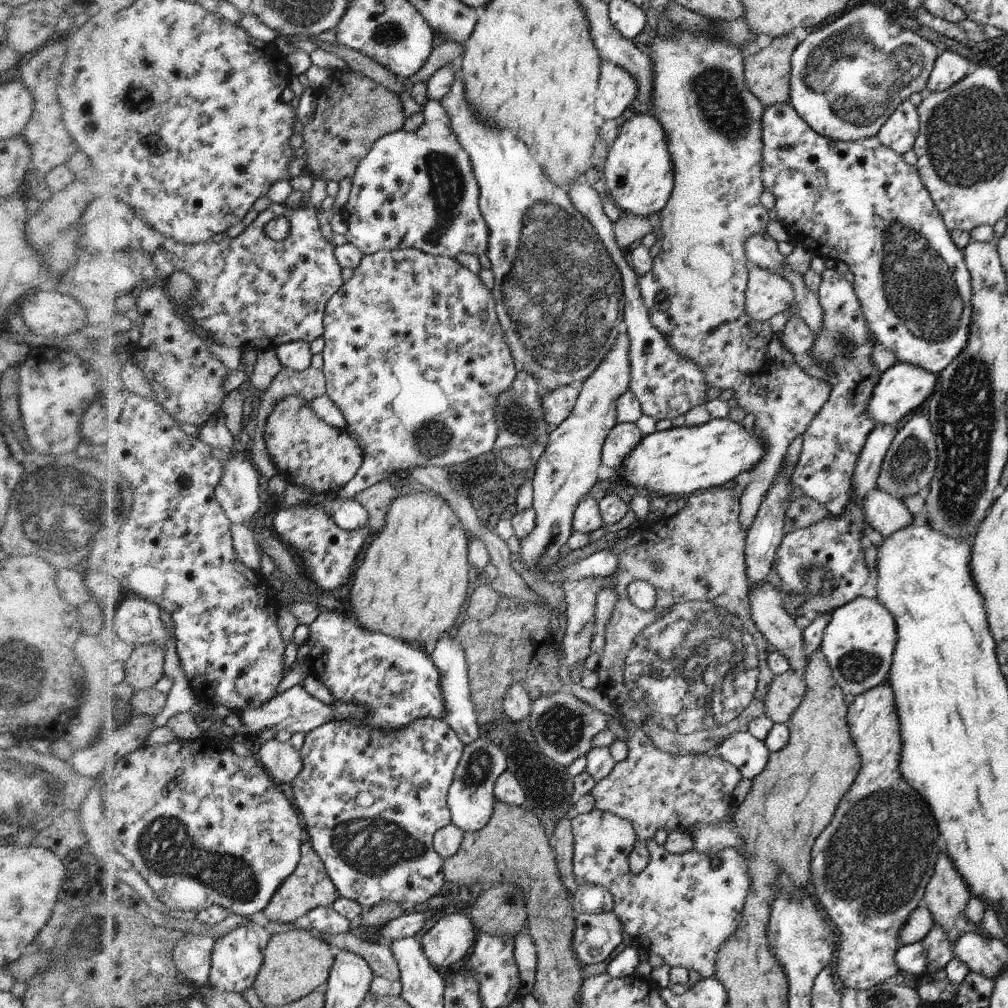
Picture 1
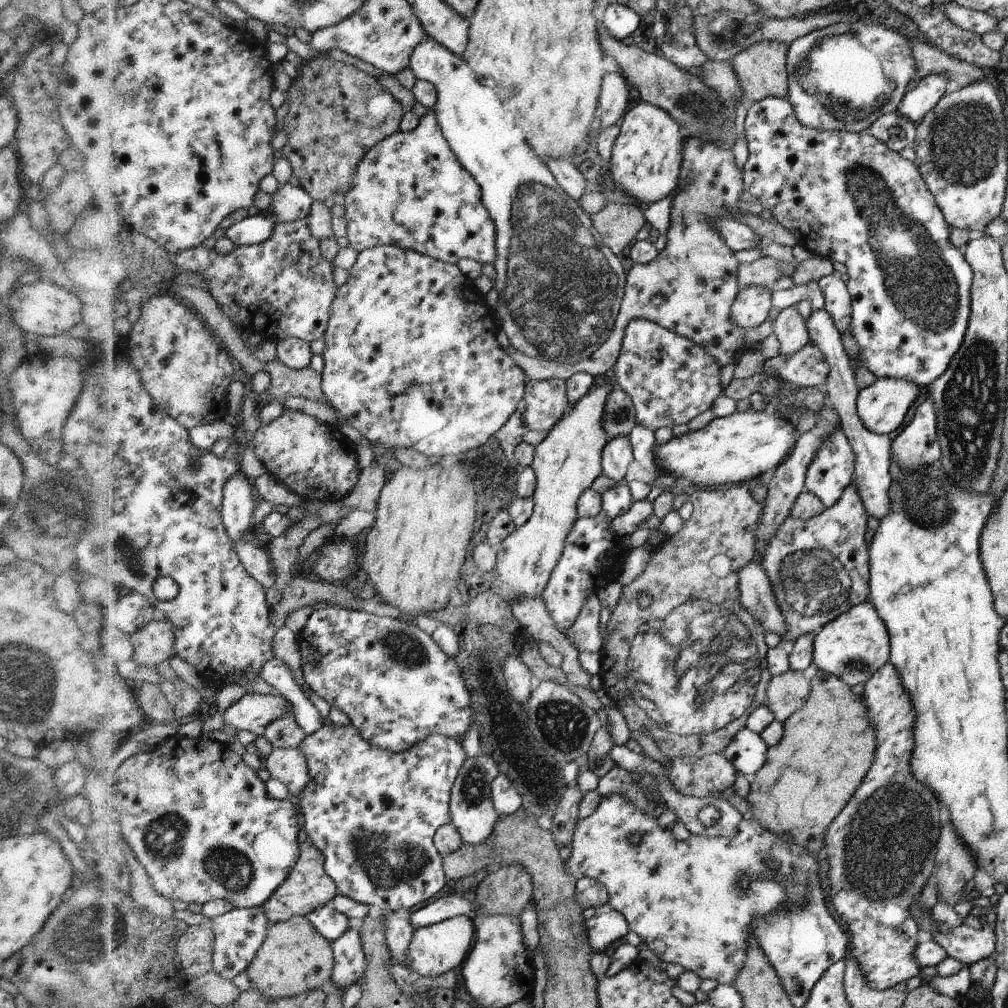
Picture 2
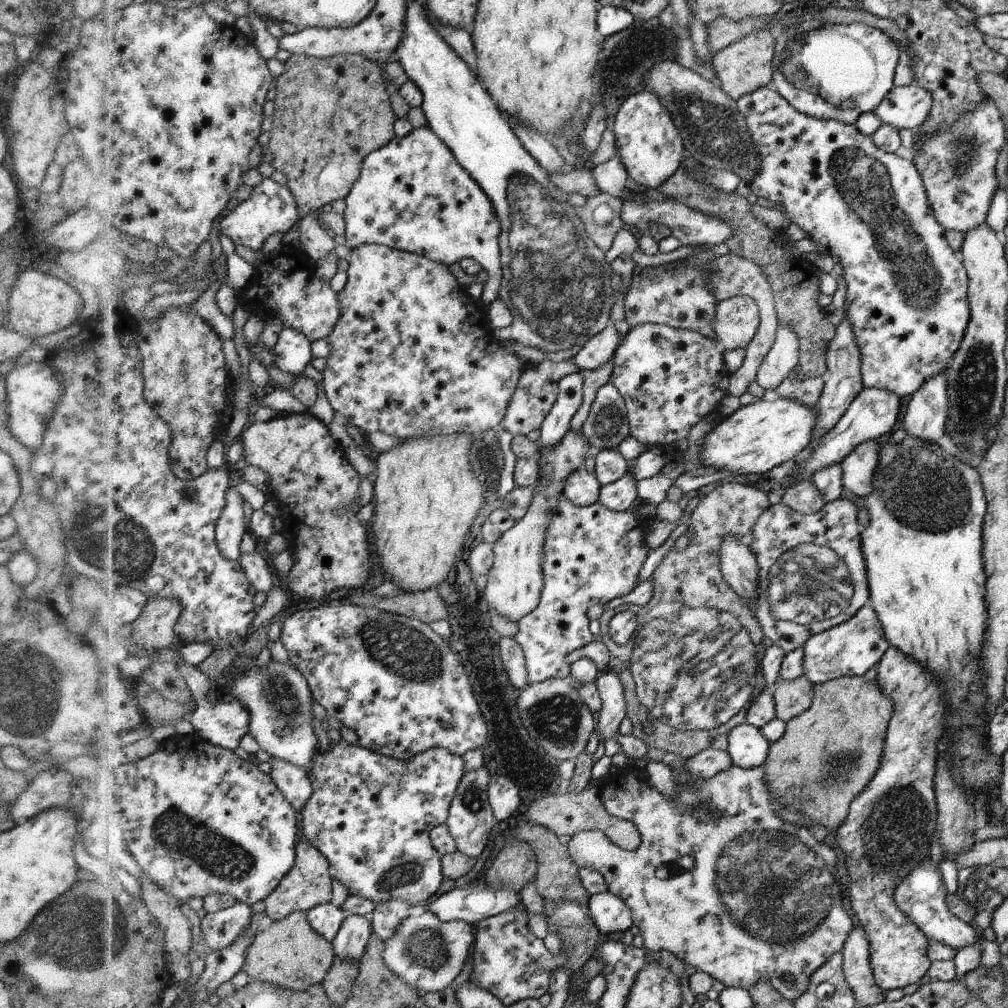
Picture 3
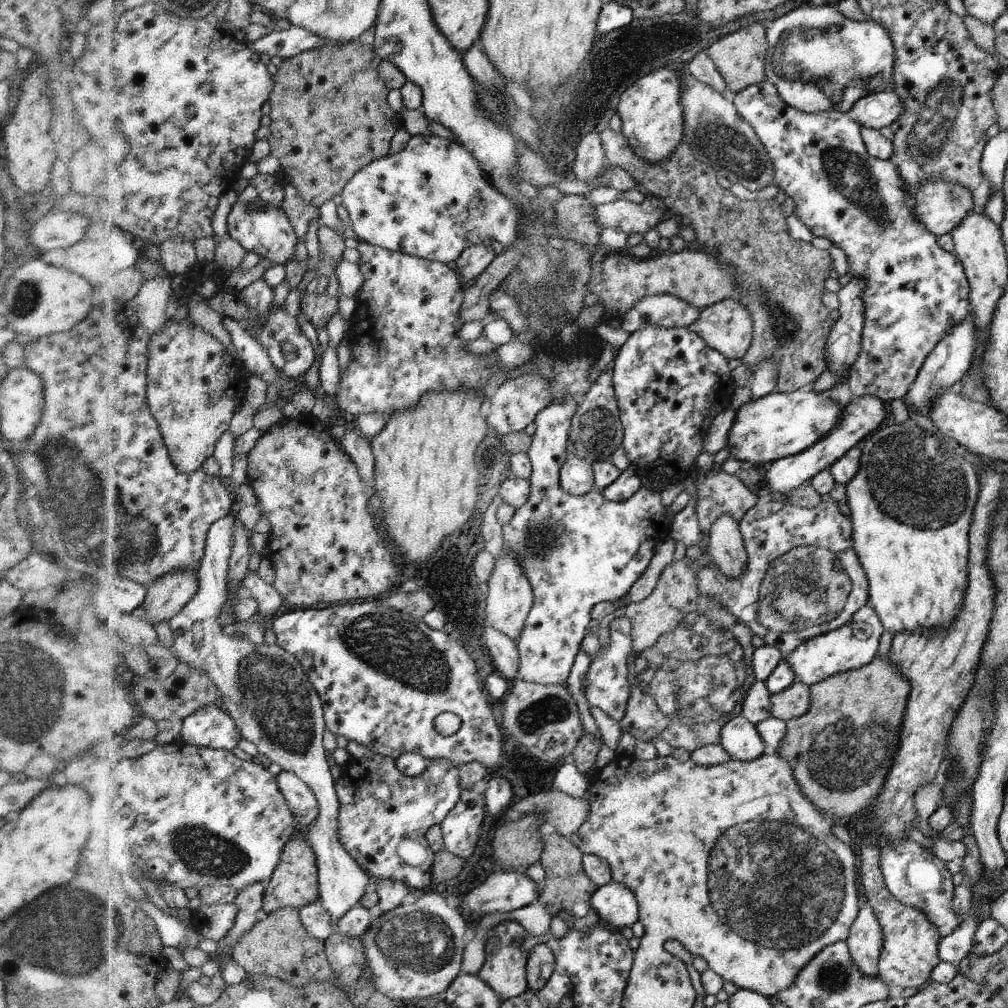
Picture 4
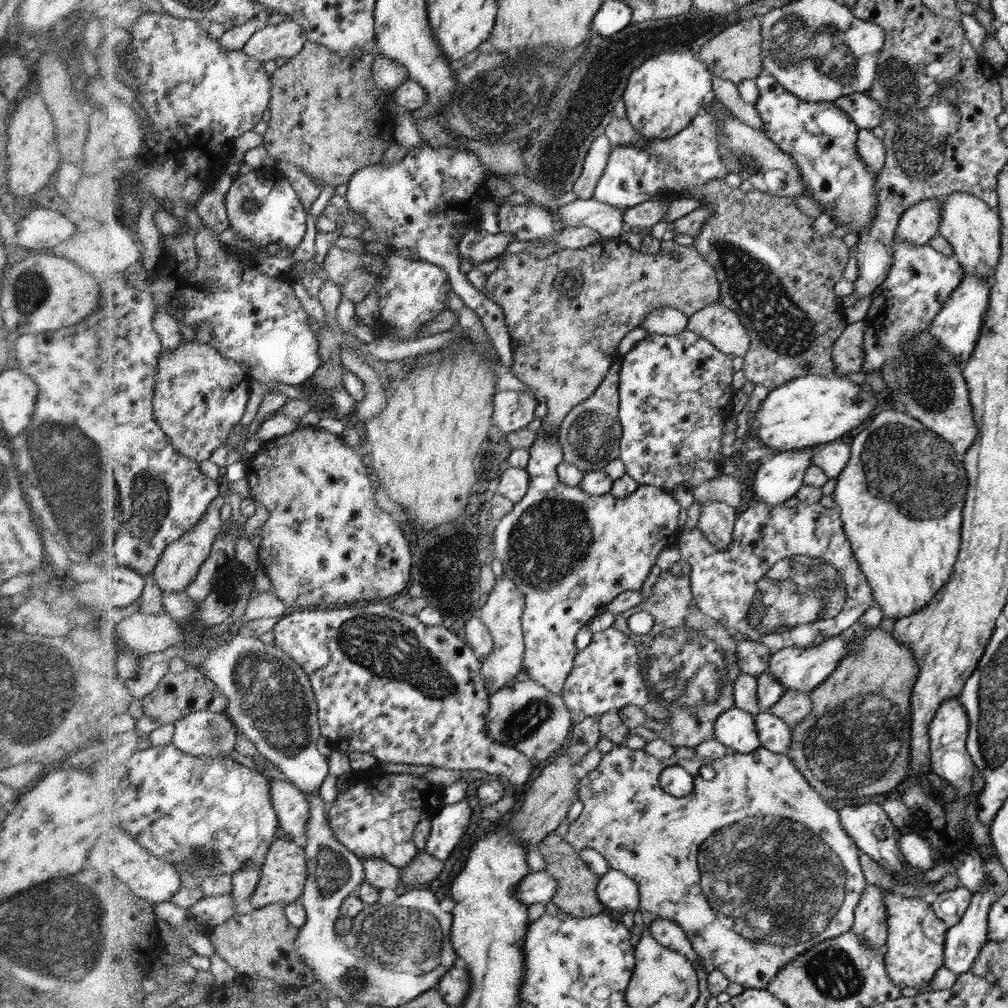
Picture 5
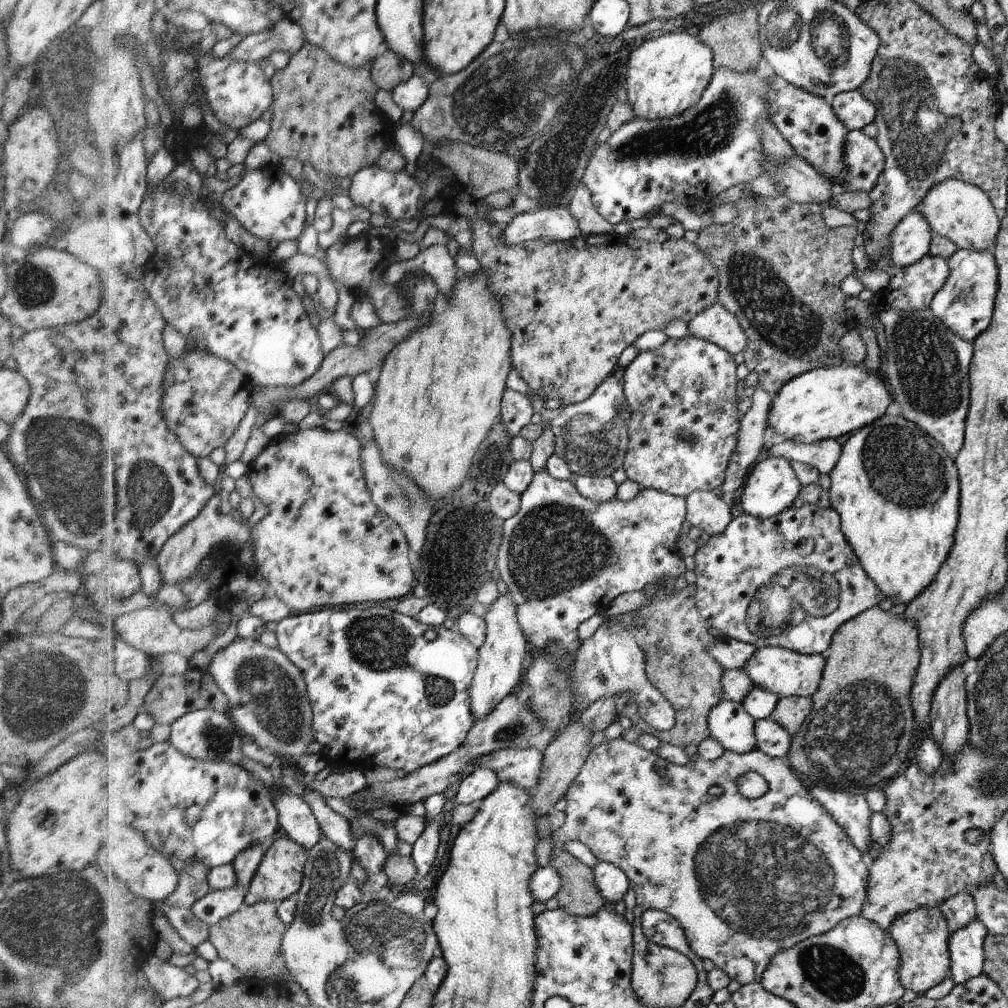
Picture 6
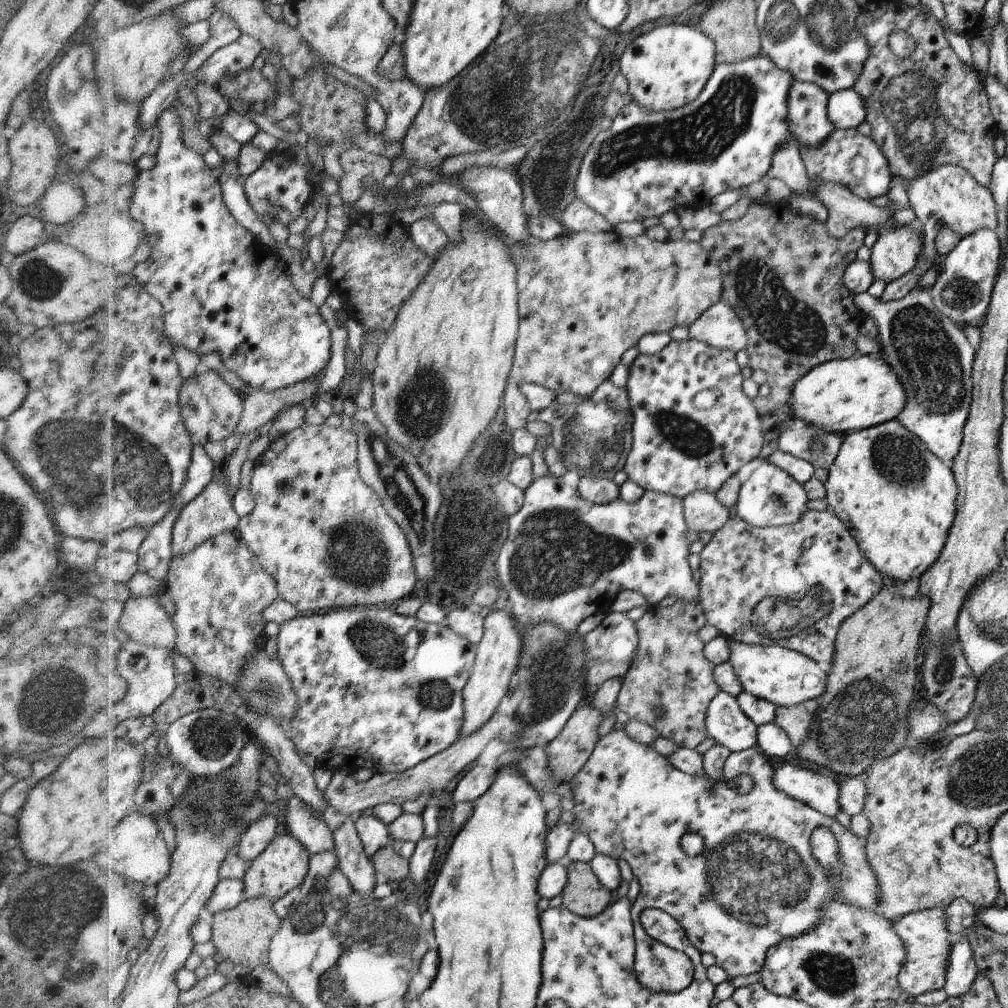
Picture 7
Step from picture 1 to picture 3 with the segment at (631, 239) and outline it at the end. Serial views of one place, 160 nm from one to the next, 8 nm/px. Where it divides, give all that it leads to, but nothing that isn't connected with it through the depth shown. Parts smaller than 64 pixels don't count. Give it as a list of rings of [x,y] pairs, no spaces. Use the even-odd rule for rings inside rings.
[[[608,193],[588,197],[586,205],[577,212],[584,224],[590,226],[590,238],[602,250],[610,250],[614,235],[624,226],[621,220],[623,200]]]

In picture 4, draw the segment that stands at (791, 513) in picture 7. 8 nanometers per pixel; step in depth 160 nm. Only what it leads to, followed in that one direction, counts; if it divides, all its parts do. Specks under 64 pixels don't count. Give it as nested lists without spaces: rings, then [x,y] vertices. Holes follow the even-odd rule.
[[[875,396],[855,397],[848,405],[843,407],[843,416],[835,424],[835,428],[821,438],[815,445],[803,450],[802,453],[788,455],[767,467],[767,482],[772,492],[778,491],[786,494],[806,481],[810,481],[816,474],[829,469],[846,451],[853,446],[860,445],[872,431],[879,429],[886,420],[887,402]]]

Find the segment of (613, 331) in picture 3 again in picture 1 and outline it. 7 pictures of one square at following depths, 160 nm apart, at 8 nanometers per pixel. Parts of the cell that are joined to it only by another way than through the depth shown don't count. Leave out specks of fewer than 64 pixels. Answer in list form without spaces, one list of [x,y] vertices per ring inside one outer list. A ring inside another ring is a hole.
[[[680,26],[674,30],[674,34],[670,36],[658,36],[656,33],[654,40],[650,43],[652,45],[652,54],[650,59],[652,60],[652,104],[648,106],[646,111],[649,111],[659,122],[663,124],[664,131],[667,132],[667,142],[670,148],[671,158],[674,160],[675,166],[675,182],[674,192],[671,194],[671,199],[664,206],[659,216],[659,222],[663,226],[664,232],[664,245],[662,251],[653,259],[652,269],[648,274],[644,276],[638,276],[640,278],[640,294],[643,296],[643,302],[647,306],[648,311],[651,314],[651,322],[666,336],[668,342],[672,348],[696,362],[700,366],[700,370],[704,372],[704,380],[708,382],[709,388],[718,388],[718,390],[732,390],[734,392],[734,398],[738,400],[738,407],[744,408],[746,414],[754,414],[756,421],[754,422],[754,434],[756,438],[764,440],[764,458],[752,468],[749,472],[751,476],[754,476],[754,480],[745,488],[743,494],[740,497],[740,524],[742,524],[742,530],[746,532],[752,526],[752,522],[756,520],[760,504],[767,497],[768,490],[771,490],[773,486],[772,482],[775,481],[776,474],[780,470],[780,466],[783,464],[785,455],[787,454],[788,447],[792,444],[795,438],[800,435],[804,435],[807,429],[810,428],[811,422],[819,414],[823,406],[827,404],[828,398],[831,397],[831,387],[825,380],[818,380],[808,374],[804,374],[804,370],[800,366],[796,366],[796,360],[794,356],[788,352],[783,342],[780,342],[778,334],[772,330],[769,321],[756,322],[754,324],[754,330],[750,328],[750,316],[746,312],[746,291],[747,282],[750,280],[750,262],[748,260],[746,246],[748,244],[748,238],[752,238],[754,234],[758,232],[766,232],[766,226],[768,226],[768,212],[766,208],[762,206],[760,202],[760,194],[764,192],[764,182],[760,178],[762,174],[762,150],[764,150],[764,142],[762,142],[762,124],[764,122],[764,106],[760,102],[759,98],[756,98],[755,94],[752,94],[752,90],[748,90],[748,84],[746,78],[744,78],[744,61],[746,55],[740,48],[736,48],[734,44],[728,44],[726,40],[722,38],[712,38],[704,32],[700,34],[692,34],[688,30],[680,30]],[[784,363],[788,364],[788,376],[778,376],[778,374],[772,374],[776,370],[780,370]]]

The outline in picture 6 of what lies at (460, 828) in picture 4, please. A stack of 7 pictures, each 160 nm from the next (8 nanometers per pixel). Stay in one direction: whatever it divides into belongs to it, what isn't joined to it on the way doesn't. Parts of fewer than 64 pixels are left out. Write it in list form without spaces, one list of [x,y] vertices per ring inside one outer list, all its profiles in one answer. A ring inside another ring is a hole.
[[[440,815],[434,821],[427,821],[424,832],[419,836],[419,839],[413,844],[413,851],[411,852],[412,860],[417,868],[416,880],[424,878],[436,858],[436,850],[440,842],[440,825],[439,823],[444,820]]]

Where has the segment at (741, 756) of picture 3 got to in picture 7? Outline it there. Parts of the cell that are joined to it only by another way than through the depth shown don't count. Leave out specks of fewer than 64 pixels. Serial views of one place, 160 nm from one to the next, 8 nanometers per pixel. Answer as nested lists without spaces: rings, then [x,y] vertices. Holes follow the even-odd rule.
[[[724,690],[716,694],[707,709],[707,736],[731,752],[757,744],[757,726],[741,711],[737,697]]]

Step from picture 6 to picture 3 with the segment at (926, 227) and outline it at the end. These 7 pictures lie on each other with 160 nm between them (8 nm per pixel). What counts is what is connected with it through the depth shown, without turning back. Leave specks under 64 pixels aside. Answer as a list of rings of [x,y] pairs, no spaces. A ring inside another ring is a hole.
[[[986,98],[975,109],[964,111],[949,127],[940,127],[918,140],[914,163],[923,177],[923,185],[933,213],[944,229],[970,232],[987,220],[996,198],[994,166],[1004,144],[1004,124],[994,101]]]

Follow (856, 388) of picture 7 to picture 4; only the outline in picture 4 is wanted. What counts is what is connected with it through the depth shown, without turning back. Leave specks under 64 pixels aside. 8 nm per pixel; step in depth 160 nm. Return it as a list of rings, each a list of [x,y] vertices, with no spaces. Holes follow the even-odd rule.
[[[809,388],[784,393],[770,393],[743,404],[735,411],[735,418],[727,436],[730,457],[745,466],[768,467],[787,457],[802,453],[827,436],[843,416],[843,407],[828,394],[817,393]]]

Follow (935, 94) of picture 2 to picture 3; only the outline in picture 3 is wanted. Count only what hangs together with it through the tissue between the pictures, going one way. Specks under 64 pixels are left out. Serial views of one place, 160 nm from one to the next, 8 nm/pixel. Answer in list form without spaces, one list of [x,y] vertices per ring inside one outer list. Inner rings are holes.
[[[913,82],[909,86],[892,89],[890,94],[888,94],[888,98],[885,98],[884,102],[873,112],[880,116],[882,124],[886,123],[899,129],[910,128],[915,132],[927,122],[932,106],[933,94],[926,87]]]

